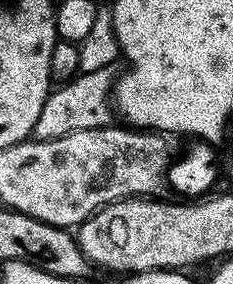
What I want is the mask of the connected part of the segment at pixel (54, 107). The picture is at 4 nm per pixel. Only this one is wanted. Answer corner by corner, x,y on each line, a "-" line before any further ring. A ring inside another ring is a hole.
115,64
101,66
101,70
80,72
73,80
66,81
56,87
47,97
45,106
41,106
41,118
37,118
34,139
49,140
61,138
63,135
73,134
79,130
93,130
112,123
113,89
117,79
-
116,71
116,72
115,72

